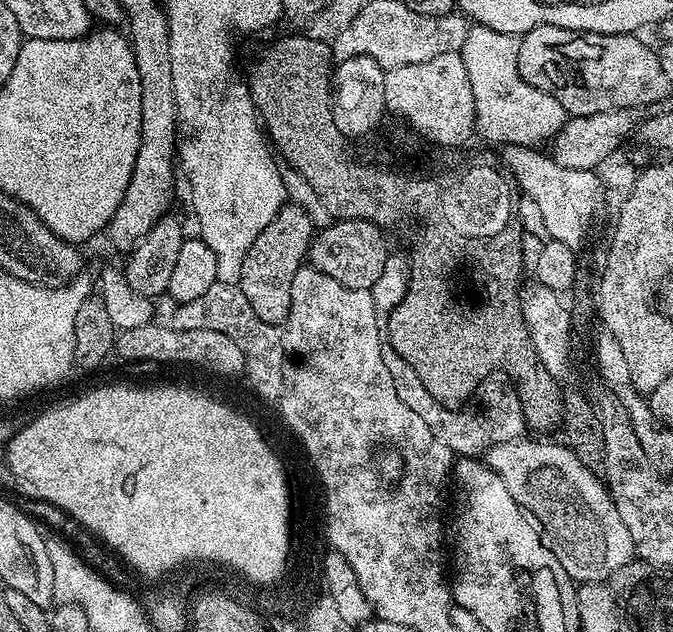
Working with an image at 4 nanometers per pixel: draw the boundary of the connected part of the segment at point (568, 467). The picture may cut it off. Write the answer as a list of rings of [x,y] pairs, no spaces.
[[[544,438],[528,439],[493,444],[486,452],[488,467],[500,475],[502,482],[506,482],[506,490],[514,494],[514,502],[518,502],[525,512],[534,517],[535,523],[550,541],[552,553],[558,562],[562,562],[562,570],[566,570],[573,582],[589,584],[595,580],[607,581],[618,566],[626,566],[636,556],[630,530],[626,530],[626,522],[622,522],[622,517],[618,515],[618,506],[614,506],[607,484],[597,473],[582,466],[582,462],[578,462],[578,458],[563,443],[547,444]]]

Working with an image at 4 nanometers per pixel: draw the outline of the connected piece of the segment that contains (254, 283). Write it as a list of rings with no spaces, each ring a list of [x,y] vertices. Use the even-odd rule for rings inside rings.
[[[288,202],[279,214],[254,238],[254,246],[246,254],[242,262],[242,274],[239,286],[242,294],[246,294],[246,302],[262,322],[283,325],[292,314],[292,287],[294,274],[305,267],[309,248],[314,239],[314,227],[310,215],[296,204]]]

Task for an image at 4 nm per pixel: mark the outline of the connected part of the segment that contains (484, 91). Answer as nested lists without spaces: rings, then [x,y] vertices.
[[[479,26],[469,27],[466,42],[461,46],[459,54],[462,62],[466,62],[466,74],[470,74],[470,90],[474,90],[474,114],[476,115],[477,137],[484,140],[500,140],[504,144],[527,144],[540,146],[551,141],[557,132],[570,118],[568,112],[550,94],[530,86],[518,74],[519,39],[510,34],[495,32]]]

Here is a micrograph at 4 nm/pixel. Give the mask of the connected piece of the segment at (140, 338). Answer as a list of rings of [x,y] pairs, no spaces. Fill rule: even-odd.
[[[150,321],[144,326],[121,331],[116,337],[115,353],[126,360],[196,364],[226,376],[241,375],[244,372],[245,355],[238,344],[222,331],[178,330],[170,324],[164,324]]]

